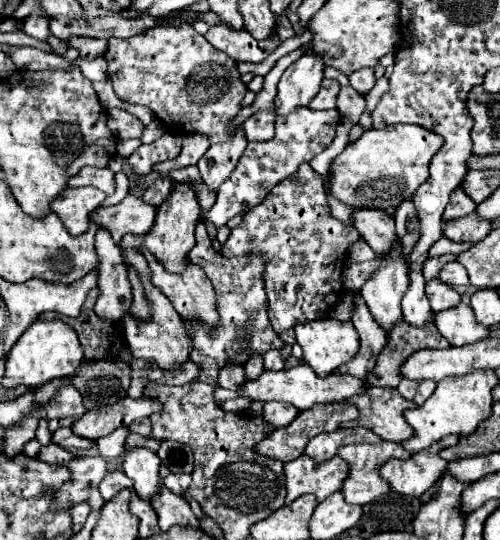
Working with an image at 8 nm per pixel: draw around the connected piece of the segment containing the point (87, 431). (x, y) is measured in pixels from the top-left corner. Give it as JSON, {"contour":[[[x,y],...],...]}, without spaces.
{"contour":[[[125,398],[113,406],[103,406],[103,408],[85,412],[79,420],[73,422],[73,432],[83,438],[97,440],[101,436],[111,434],[113,430],[117,430],[121,426],[127,428],[131,422],[151,416],[159,408],[161,408],[161,404],[151,398],[137,398],[137,400]]]}

